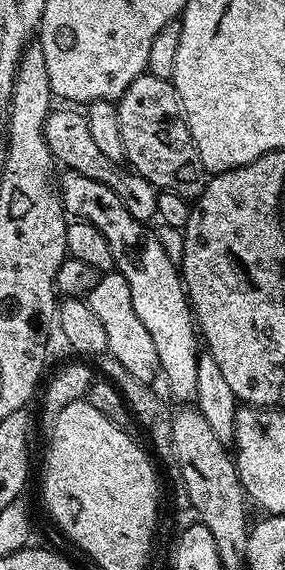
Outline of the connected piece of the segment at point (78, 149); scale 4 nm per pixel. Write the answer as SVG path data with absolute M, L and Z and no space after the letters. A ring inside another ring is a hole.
M64 108L68 110L53 109L44 125L46 144L50 148L52 157L61 167L78 172L82 176L90 176L90 180L98 180L106 184L126 204L130 216L134 220L145 224L151 223L151 218L157 217L156 213L156 187L151 186L140 174L128 168L121 168L114 160L109 160L105 154L94 145L94 136L90 136L88 119L79 109ZM124 169L124 170L120 170Z

